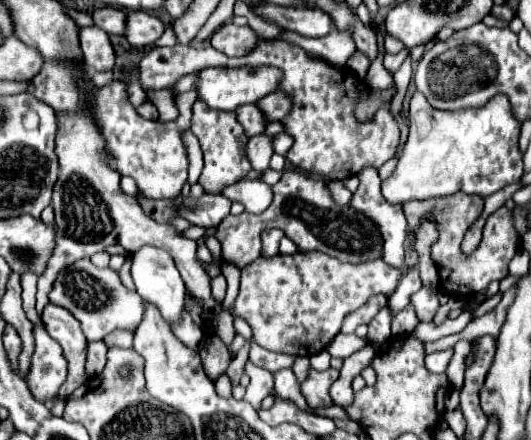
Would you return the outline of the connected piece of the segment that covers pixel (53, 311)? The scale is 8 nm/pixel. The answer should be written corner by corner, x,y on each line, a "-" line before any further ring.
46,304
42,312
46,332
62,346
64,358
68,360
68,376
60,386
58,396
68,398
76,388
86,382
84,364
86,364
86,338
80,330
80,322
62,306

